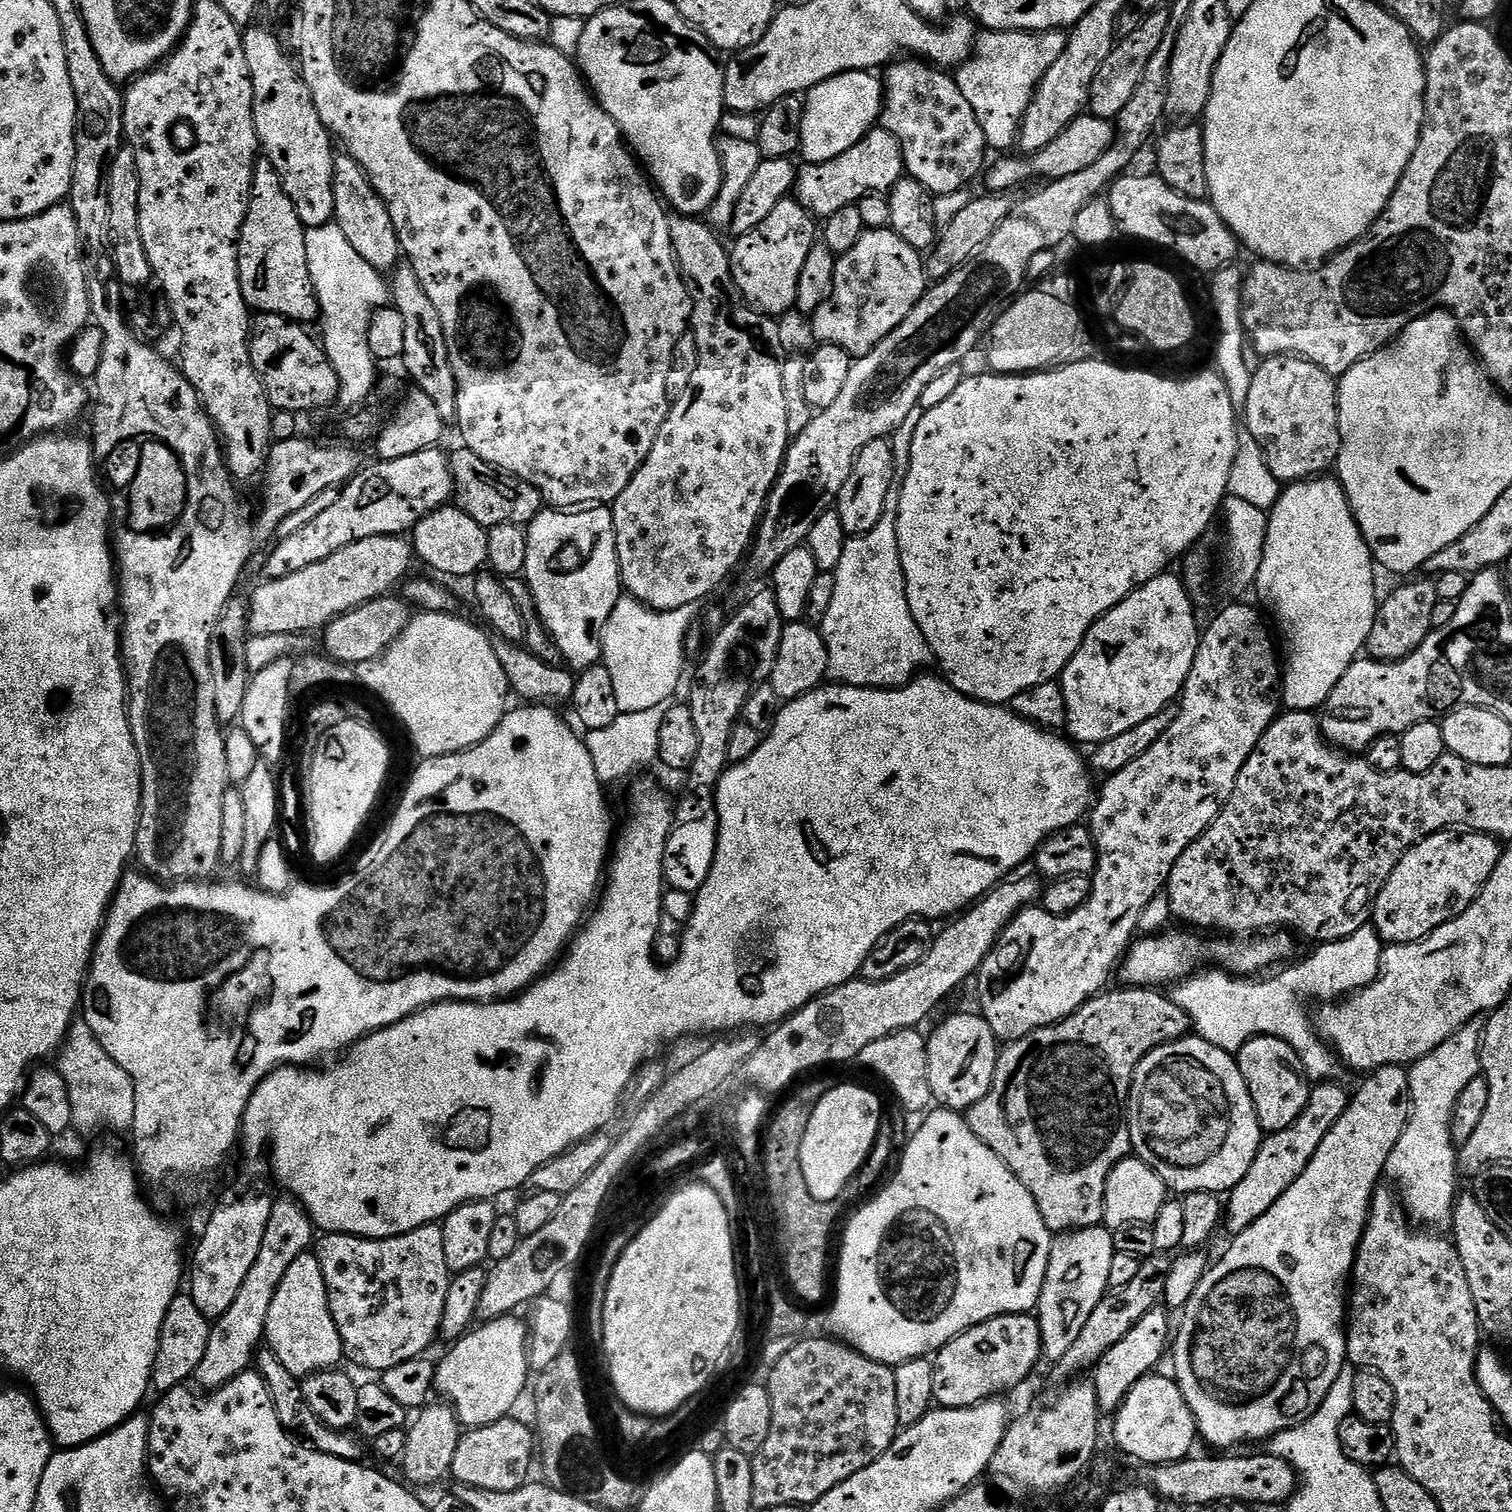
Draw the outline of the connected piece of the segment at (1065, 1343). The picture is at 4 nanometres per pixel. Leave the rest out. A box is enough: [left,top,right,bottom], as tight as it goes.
[1038,1226,1113,1361]

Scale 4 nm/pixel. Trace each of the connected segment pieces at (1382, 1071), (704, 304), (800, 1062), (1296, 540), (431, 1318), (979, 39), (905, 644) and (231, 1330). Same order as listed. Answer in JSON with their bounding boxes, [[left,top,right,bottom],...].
[[1170,1064,1412,1450],[610,215,790,612],[742,875,1042,1094],[1254,474,1378,712],[314,1224,450,1374],[954,30,1068,150],[818,405,934,688],[194,1194,317,1390]]

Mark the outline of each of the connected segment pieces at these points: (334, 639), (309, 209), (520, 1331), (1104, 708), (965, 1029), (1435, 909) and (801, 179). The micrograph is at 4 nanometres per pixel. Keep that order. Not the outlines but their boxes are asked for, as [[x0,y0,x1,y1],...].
[[322,594,410,666],[242,26,337,229],[436,1314,530,1430],[1058,575,1202,746],[926,1011,998,1110],[1370,830,1501,945],[794,126,904,218]]

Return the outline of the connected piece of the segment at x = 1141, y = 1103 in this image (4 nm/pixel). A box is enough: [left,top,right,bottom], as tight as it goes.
[1126,1034,1262,1194]

